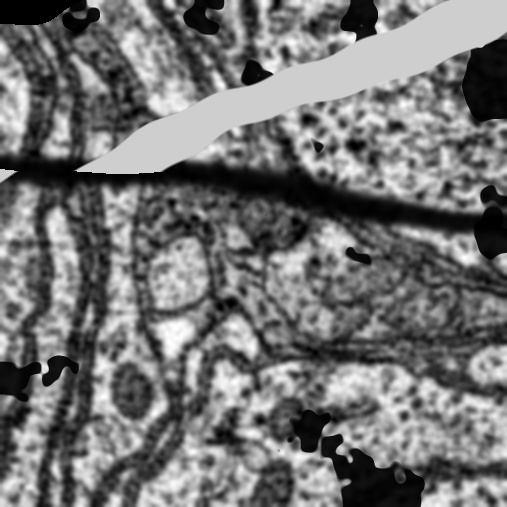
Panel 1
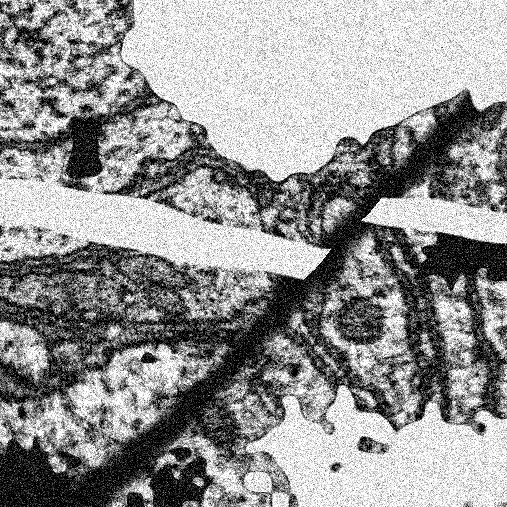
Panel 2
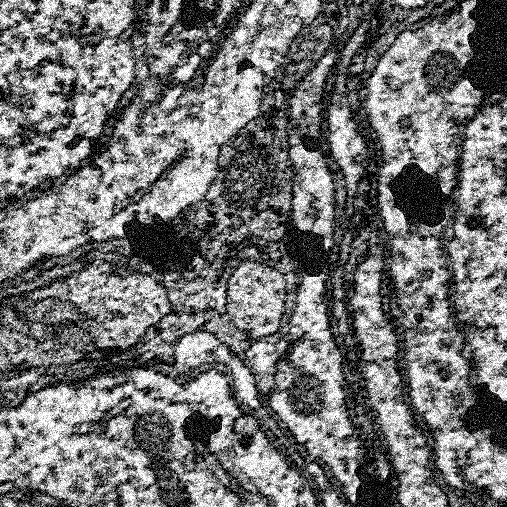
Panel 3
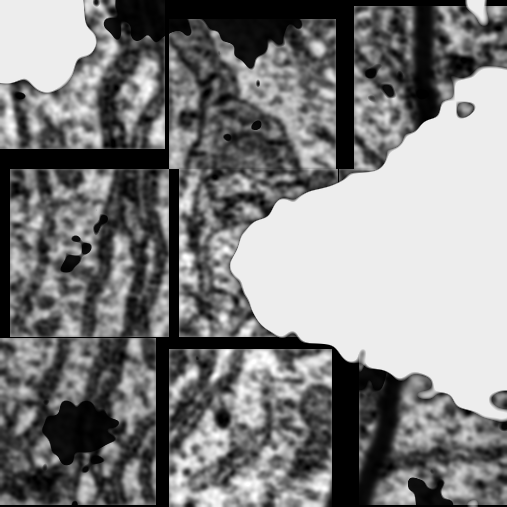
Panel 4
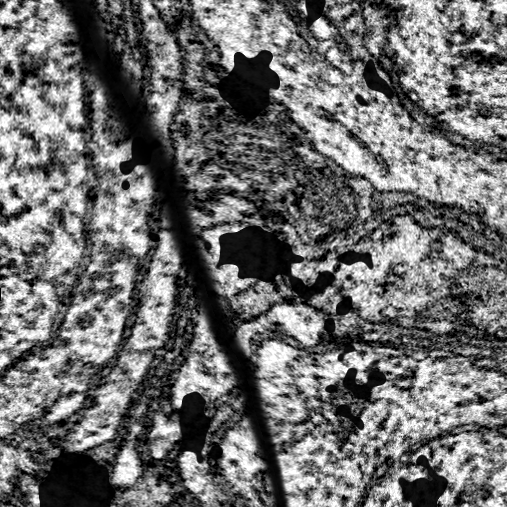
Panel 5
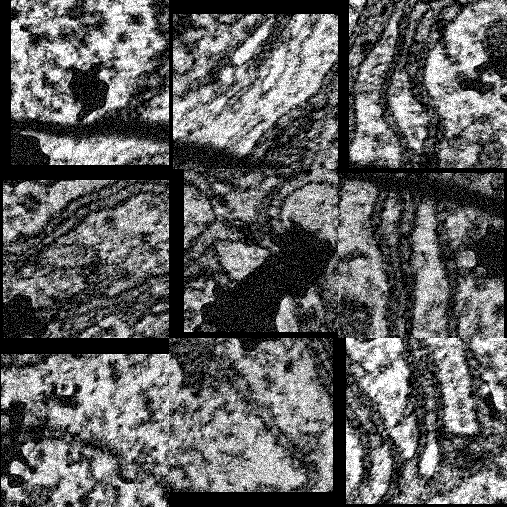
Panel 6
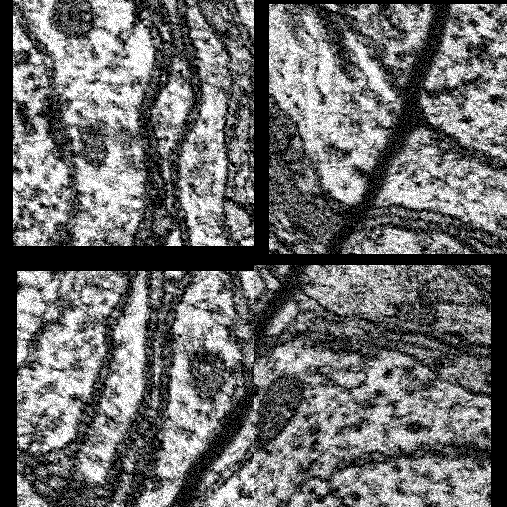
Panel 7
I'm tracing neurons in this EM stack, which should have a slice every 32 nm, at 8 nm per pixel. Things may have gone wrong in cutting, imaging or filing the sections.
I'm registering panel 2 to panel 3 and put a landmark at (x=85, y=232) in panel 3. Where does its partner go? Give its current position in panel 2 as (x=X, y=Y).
(x=193, y=135)

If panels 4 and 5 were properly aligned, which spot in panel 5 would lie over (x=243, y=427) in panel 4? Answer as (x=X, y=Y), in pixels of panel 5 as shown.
(x=273, y=420)

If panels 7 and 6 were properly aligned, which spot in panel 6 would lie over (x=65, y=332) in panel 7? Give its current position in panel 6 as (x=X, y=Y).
(x=497, y=291)

